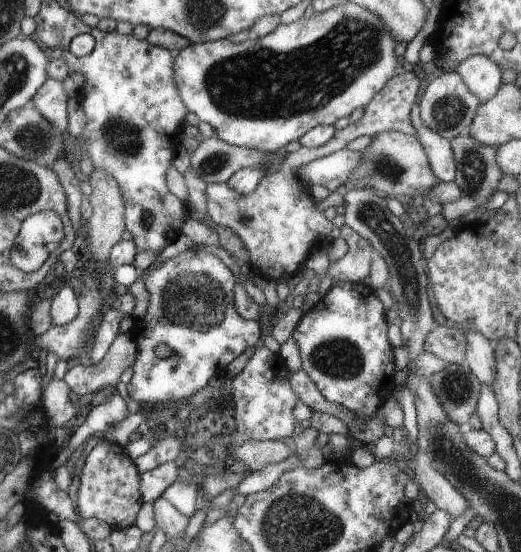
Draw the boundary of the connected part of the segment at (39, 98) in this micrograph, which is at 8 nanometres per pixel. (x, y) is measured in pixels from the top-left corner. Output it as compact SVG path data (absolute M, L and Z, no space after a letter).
M47 77L30 101L30 105L36 106L42 117L61 134L67 129L67 87L67 82Z

